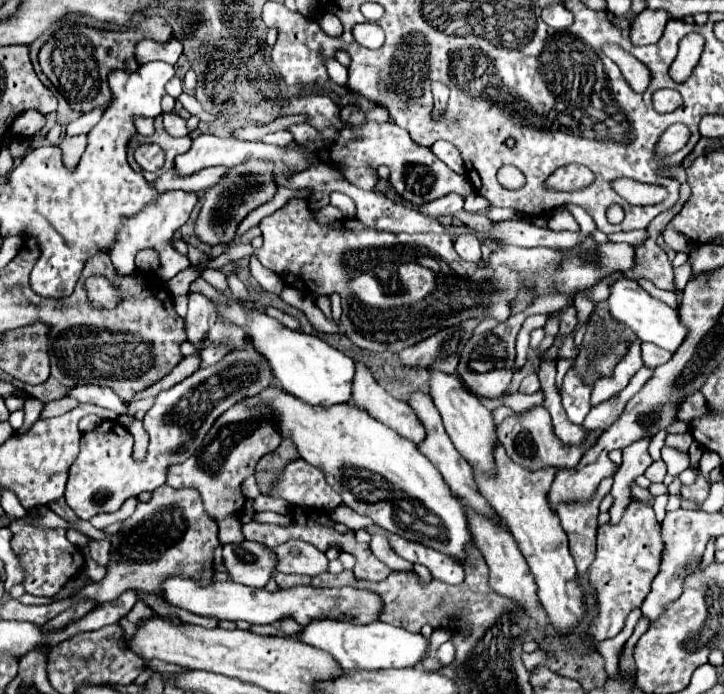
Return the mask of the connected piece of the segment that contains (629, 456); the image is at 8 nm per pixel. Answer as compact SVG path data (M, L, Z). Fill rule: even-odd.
M642 438L624 448L624 462L614 474L614 486L610 492L614 496L614 506L610 508L610 514L612 514L610 522L618 522L622 518L626 506L632 502L630 484L636 480L636 476L644 474L646 468L652 464L648 444L650 444L650 438Z

